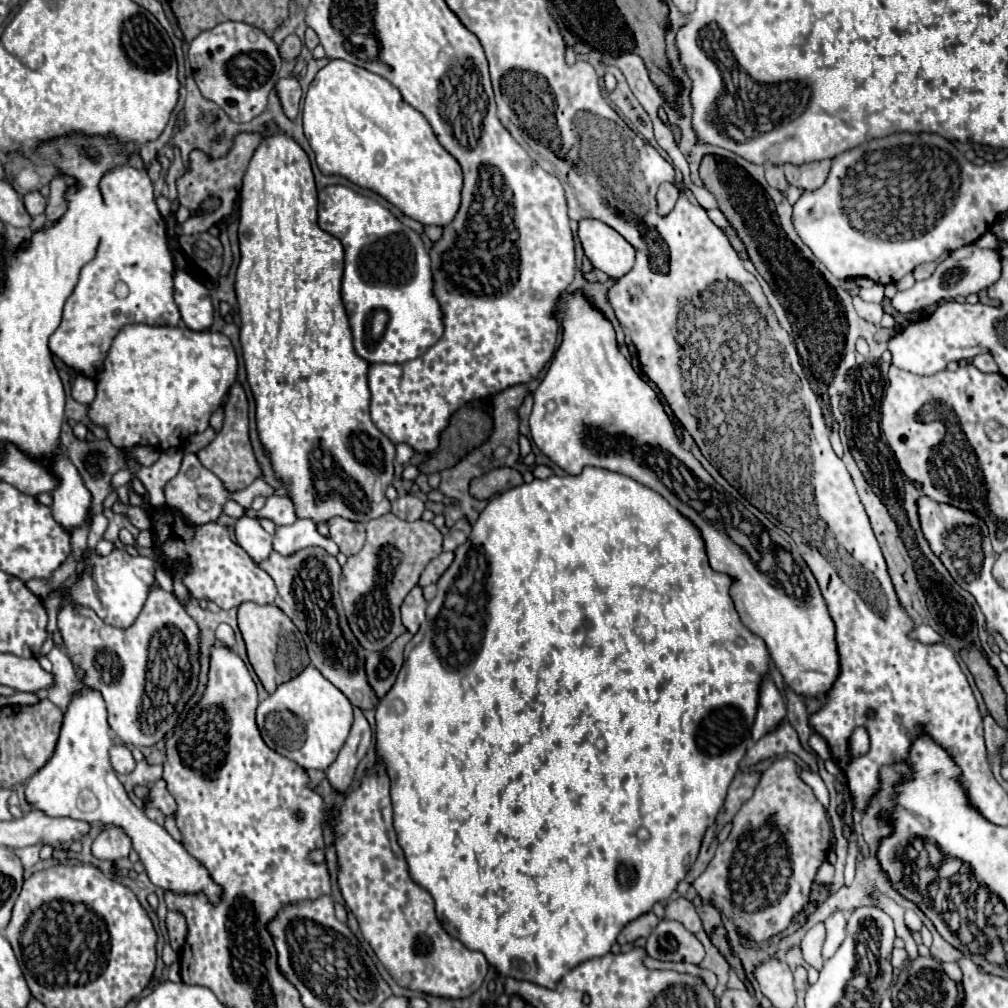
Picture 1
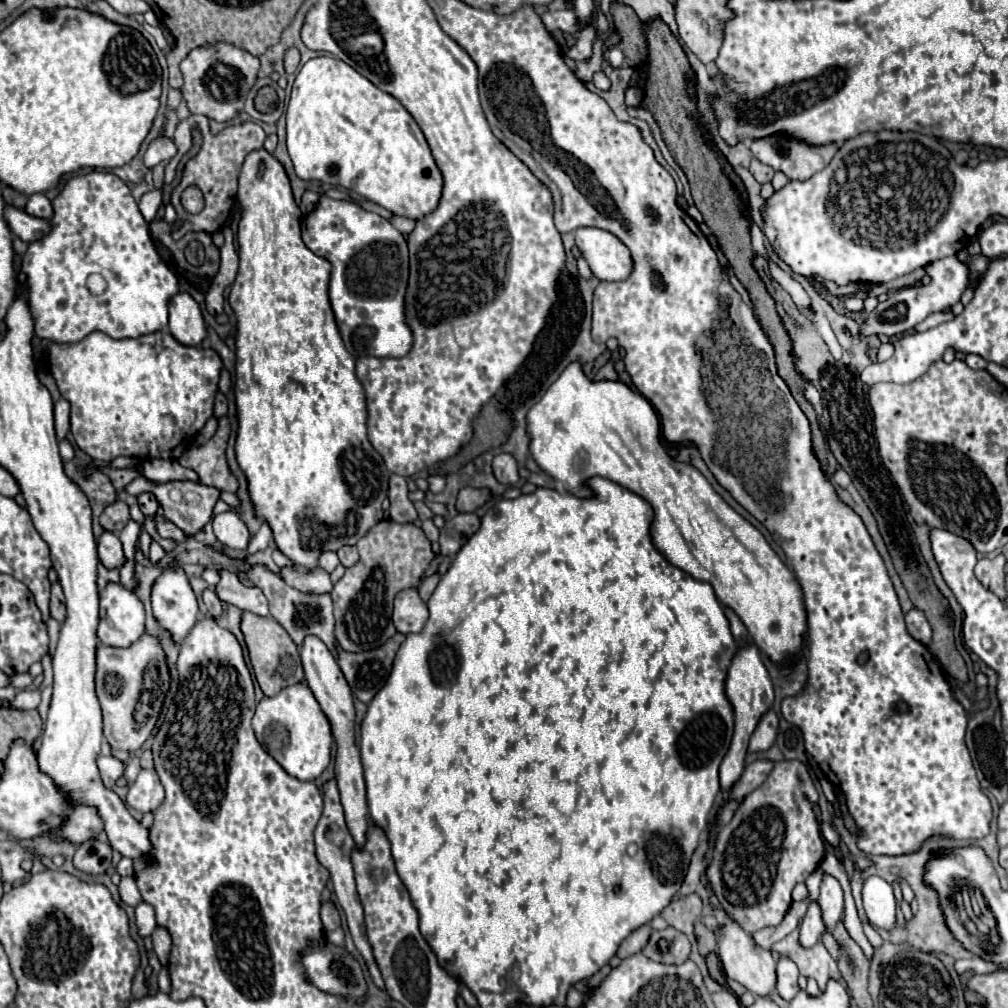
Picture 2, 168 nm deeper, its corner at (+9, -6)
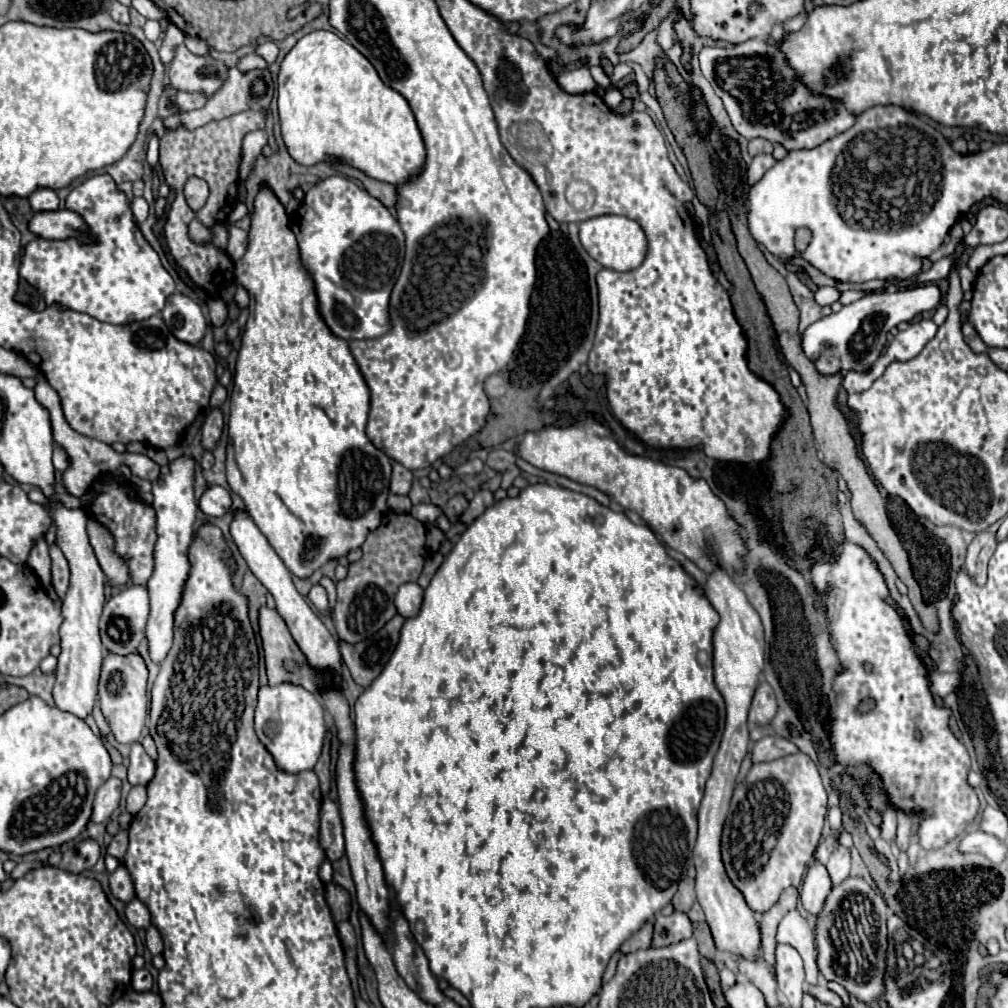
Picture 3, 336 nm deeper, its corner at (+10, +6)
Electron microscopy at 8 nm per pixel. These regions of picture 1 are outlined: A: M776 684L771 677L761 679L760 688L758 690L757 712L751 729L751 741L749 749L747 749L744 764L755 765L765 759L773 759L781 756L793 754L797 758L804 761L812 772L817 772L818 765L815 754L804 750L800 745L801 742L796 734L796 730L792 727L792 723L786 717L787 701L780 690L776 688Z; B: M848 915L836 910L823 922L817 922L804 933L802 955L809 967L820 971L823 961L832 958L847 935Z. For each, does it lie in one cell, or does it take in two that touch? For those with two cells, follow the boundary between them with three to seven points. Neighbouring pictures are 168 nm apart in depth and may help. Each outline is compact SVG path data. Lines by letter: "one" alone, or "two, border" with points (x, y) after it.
A: two, border (785, 717), (768, 731), (752, 742)
B: two, border (824, 923), (825, 937), (821, 950), (823, 960)

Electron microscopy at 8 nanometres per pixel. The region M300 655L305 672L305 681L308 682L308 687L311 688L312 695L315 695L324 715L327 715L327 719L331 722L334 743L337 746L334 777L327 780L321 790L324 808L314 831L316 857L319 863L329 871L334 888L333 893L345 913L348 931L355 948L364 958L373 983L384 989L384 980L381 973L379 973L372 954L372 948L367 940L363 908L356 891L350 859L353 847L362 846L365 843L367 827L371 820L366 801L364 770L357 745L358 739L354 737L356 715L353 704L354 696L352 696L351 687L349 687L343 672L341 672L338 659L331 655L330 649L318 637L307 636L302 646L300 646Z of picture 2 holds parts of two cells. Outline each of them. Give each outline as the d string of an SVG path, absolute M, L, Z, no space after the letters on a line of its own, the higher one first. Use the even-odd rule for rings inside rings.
M307 636L300 646L300 655L305 672L305 681L308 682L308 687L311 688L312 695L315 695L324 715L327 715L327 719L331 722L334 743L337 746L334 777L337 780L347 826L353 835L356 846L362 846L365 843L366 831L371 819L366 801L366 785L360 750L357 745L358 739L354 737L356 715L353 704L354 696L352 696L351 687L349 687L343 672L341 672L338 659L331 655L330 649L318 637Z
M333 777L327 780L322 787L321 793L324 808L317 821L317 825L315 825L314 831L316 857L319 863L329 871L330 880L334 888L333 893L342 911L345 913L348 931L355 944L355 948L360 952L361 957L364 958L373 983L379 988L384 989L384 980L381 977L381 973L379 973L379 969L372 954L372 948L367 940L363 908L361 907L361 902L356 891L356 883L350 859L353 847L356 846L356 844L347 826L336 778Z

